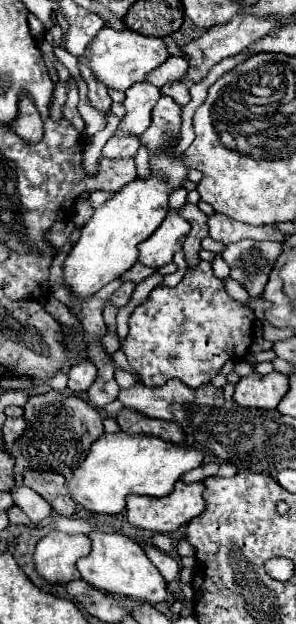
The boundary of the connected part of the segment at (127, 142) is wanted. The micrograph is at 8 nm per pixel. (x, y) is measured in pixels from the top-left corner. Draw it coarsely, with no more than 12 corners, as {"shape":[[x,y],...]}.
{"shape":[[117,131],[103,147],[105,157],[135,155],[139,137]]}

